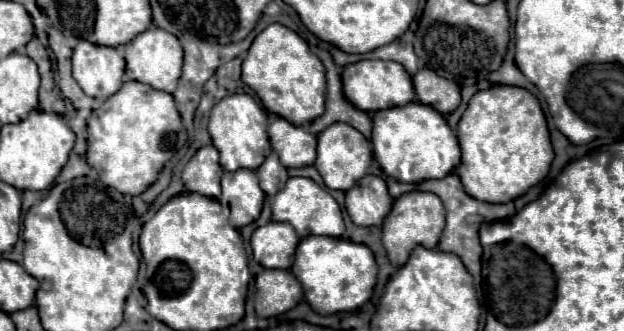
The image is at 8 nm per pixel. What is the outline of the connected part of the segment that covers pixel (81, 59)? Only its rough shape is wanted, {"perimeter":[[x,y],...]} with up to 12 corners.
{"perimeter":[[80,40],[74,80],[86,96],[106,100],[124,78],[116,48]]}

